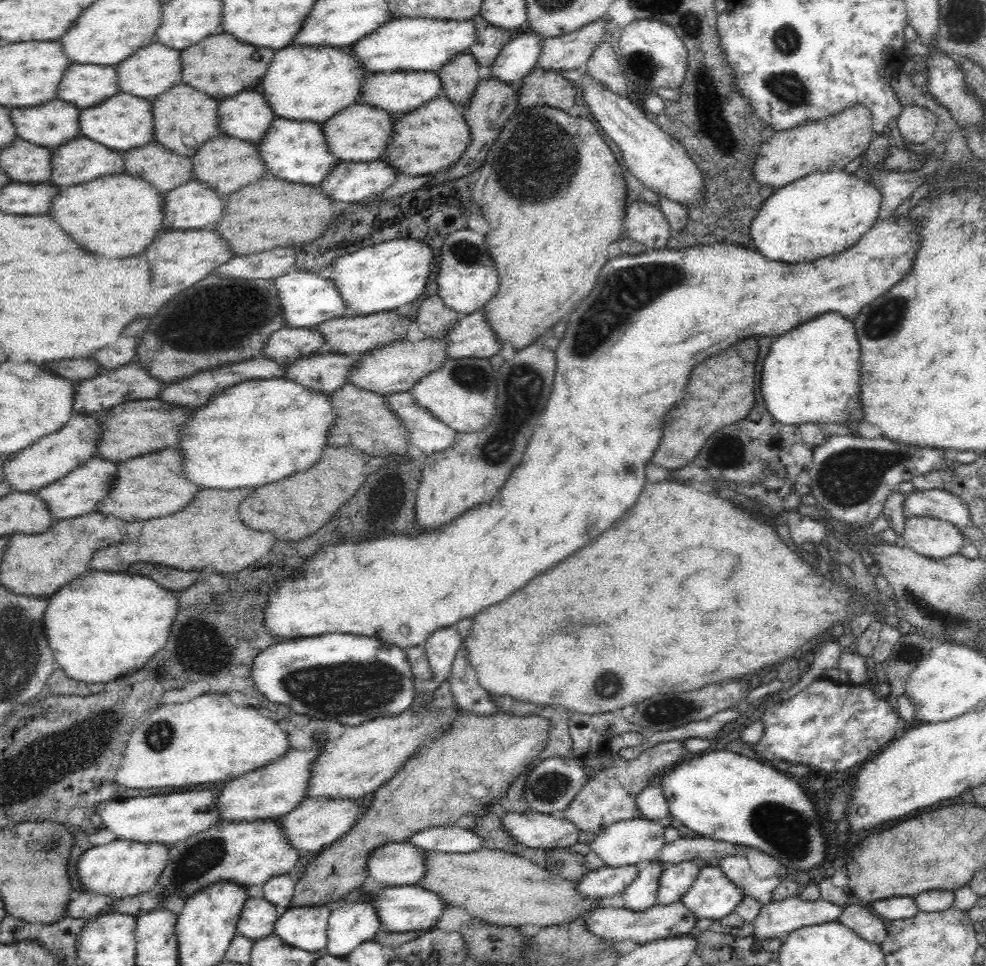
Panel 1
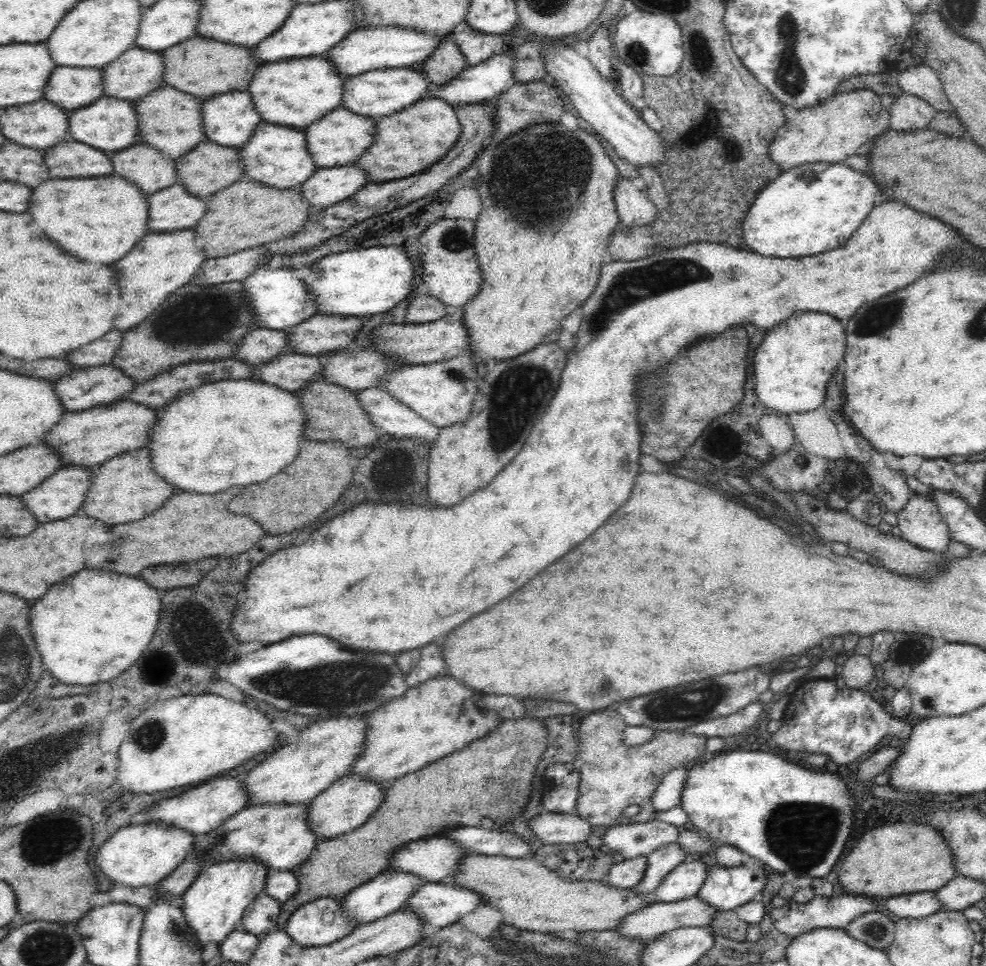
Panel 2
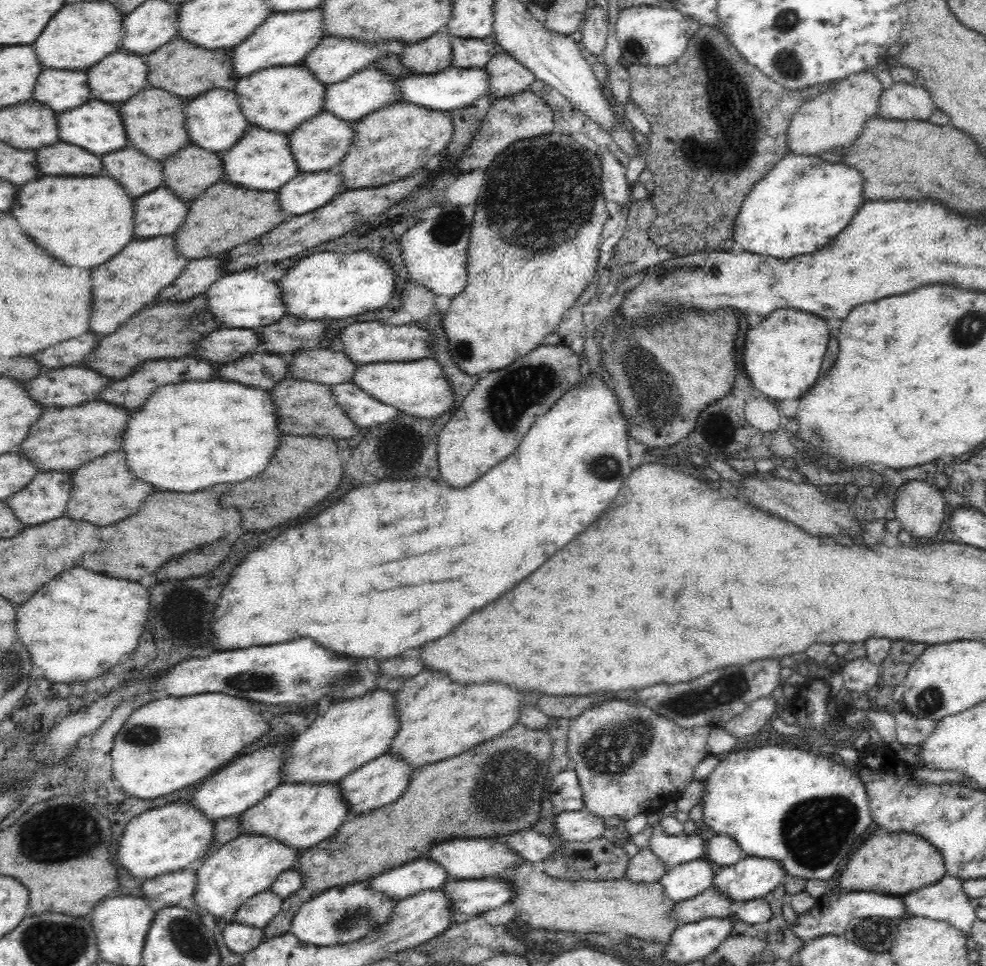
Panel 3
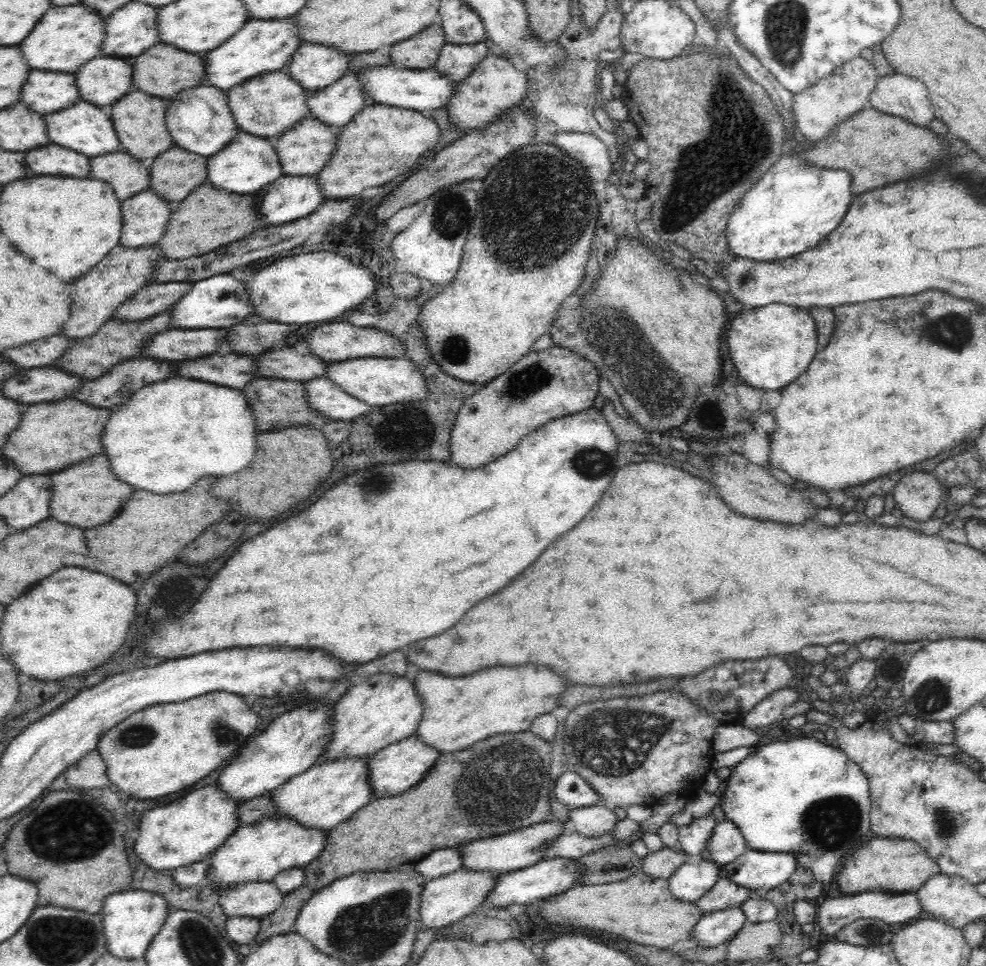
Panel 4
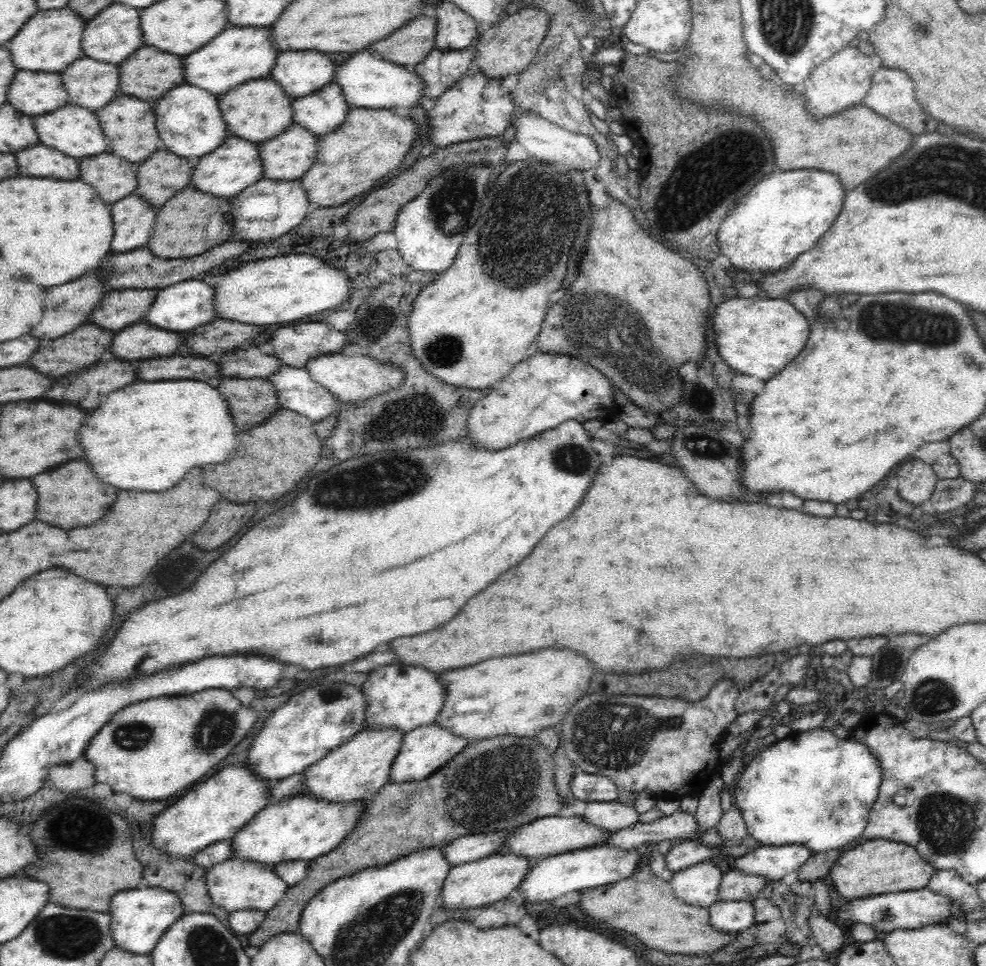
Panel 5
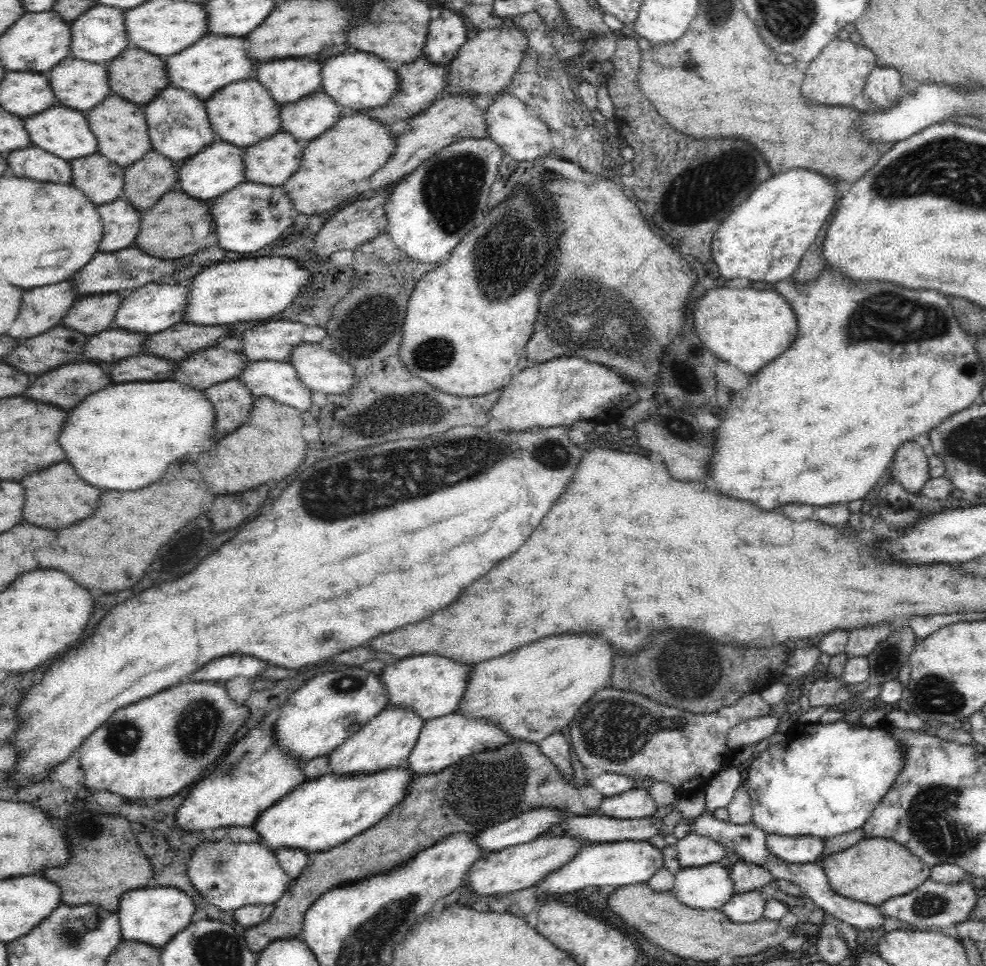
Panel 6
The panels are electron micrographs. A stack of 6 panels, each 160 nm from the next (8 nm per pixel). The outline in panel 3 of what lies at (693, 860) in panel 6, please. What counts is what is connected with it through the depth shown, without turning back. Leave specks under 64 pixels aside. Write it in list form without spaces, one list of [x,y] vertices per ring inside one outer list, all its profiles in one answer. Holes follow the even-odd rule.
[[[646,846],[629,858],[624,878],[634,883],[658,883],[666,871],[664,863]]]

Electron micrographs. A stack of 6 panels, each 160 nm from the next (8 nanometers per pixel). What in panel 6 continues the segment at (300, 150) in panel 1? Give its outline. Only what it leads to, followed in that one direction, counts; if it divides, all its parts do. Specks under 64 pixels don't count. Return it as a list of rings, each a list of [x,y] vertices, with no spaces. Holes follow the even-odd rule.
[[[214,141],[210,146],[177,164],[177,189],[184,191],[188,197],[200,201],[213,202],[226,192],[245,180],[244,147],[234,146],[231,142]]]

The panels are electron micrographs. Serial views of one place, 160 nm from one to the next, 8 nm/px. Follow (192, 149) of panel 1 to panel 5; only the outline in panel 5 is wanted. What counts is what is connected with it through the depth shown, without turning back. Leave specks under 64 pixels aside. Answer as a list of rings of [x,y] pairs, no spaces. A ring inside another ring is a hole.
[[[116,96],[108,106],[98,110],[96,116],[104,128],[104,136],[108,138],[110,153],[126,158],[128,162],[140,165],[154,152],[165,149],[156,128],[155,107],[152,103],[135,96]]]

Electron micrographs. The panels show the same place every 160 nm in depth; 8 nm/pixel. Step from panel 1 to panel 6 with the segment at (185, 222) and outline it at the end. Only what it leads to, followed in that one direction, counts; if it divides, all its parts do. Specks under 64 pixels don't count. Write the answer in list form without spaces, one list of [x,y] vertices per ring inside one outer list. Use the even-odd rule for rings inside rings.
[[[123,198],[97,206],[104,229],[99,250],[113,253],[132,246],[140,230],[142,212]]]

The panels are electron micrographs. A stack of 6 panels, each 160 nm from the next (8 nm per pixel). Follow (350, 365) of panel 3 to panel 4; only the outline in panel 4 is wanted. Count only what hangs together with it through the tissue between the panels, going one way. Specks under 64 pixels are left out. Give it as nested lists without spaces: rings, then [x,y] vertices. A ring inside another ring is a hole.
[[[292,346],[255,355],[260,377],[308,382],[328,376],[328,363],[312,354],[300,355]]]

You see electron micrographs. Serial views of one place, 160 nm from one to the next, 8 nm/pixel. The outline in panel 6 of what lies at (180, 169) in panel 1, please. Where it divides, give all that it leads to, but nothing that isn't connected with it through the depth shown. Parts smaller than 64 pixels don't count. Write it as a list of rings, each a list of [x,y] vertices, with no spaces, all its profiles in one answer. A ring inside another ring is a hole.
[[[92,154],[70,162],[72,184],[96,205],[122,198],[125,169],[103,154]]]

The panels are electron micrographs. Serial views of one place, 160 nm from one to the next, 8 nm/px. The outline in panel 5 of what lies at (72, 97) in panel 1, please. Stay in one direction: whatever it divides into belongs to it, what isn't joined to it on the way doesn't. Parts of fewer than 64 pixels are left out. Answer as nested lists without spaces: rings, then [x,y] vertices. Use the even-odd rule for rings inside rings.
[[[18,72],[8,90],[8,102],[22,114],[40,116],[66,106],[68,94],[60,74]]]

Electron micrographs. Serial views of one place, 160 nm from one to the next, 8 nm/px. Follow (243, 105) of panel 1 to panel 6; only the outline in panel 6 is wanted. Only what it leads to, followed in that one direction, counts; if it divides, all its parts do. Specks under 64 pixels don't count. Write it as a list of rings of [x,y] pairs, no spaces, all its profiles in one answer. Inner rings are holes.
[[[169,84],[156,98],[143,106],[153,150],[181,163],[218,140],[206,112],[205,101],[183,88]]]

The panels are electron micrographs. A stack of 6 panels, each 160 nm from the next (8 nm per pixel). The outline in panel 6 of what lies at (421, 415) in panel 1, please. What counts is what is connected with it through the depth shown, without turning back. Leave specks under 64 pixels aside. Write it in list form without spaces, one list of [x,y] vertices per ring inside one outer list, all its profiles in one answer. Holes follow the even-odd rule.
[[[288,361],[248,363],[238,378],[249,388],[250,394],[254,398],[272,398],[272,401],[283,404],[283,406],[296,408],[301,414],[314,408],[314,402],[311,399],[314,392],[304,386],[304,383],[298,378],[295,366]]]

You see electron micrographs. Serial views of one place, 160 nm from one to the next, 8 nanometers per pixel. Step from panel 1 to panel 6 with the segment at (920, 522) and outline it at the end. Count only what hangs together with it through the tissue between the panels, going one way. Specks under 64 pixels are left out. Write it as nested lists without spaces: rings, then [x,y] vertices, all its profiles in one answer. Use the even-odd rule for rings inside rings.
[[[906,442],[900,446],[890,470],[892,477],[910,494],[920,494],[931,477],[928,458],[918,442]]]

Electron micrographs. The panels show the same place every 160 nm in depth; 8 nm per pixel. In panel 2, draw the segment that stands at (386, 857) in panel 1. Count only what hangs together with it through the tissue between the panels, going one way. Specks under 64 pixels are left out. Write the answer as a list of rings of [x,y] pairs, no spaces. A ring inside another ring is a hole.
[[[428,837],[406,842],[392,850],[384,872],[410,873],[423,882],[447,881],[452,872],[458,870],[460,858],[470,853],[446,837]]]

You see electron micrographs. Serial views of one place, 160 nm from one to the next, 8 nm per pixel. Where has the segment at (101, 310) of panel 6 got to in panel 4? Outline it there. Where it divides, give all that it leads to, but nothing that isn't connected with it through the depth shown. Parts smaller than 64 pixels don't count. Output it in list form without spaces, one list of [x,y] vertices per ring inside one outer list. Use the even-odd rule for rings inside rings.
[[[152,282],[115,310],[118,320],[144,320],[165,312],[191,289],[194,282]]]

